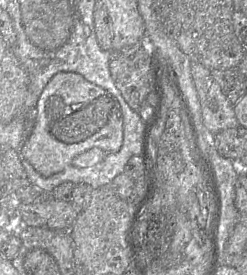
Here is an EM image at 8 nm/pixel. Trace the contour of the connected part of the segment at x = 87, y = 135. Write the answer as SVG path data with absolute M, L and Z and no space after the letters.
M74 72L57 73L42 91L36 105L36 122L20 149L22 160L27 160L44 177L50 177L72 165L73 159L91 149L100 148L106 153L117 153L124 139L121 105L108 91Z

